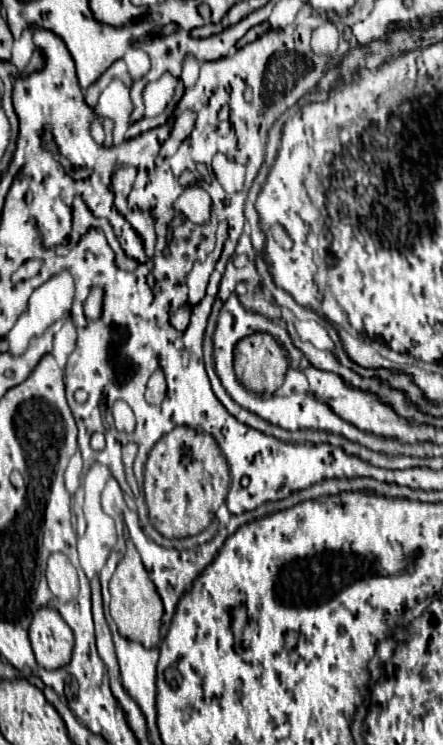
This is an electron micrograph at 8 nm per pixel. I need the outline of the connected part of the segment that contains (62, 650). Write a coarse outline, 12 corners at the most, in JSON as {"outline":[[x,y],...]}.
{"outline":[[41,608],[29,640],[39,666],[67,666],[73,632],[57,610]]}

